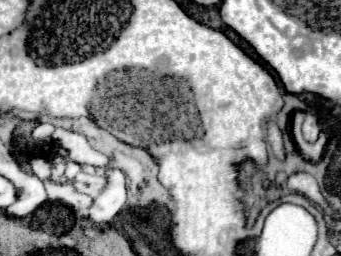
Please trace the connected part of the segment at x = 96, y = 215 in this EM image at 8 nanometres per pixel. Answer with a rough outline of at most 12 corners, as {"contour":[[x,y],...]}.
{"contour":[[107,170],[107,188],[89,216],[105,228],[125,208],[125,178]]}

